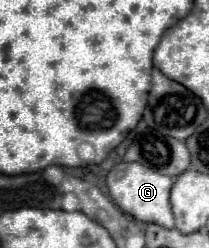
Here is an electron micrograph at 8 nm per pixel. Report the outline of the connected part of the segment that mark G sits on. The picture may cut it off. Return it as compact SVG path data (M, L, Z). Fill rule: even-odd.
M118 162L108 178L106 178L108 190L112 200L130 216L134 216L138 222L152 222L164 228L174 228L174 214L170 208L170 190L174 184L174 178L164 176L148 166L136 164L136 162Z

